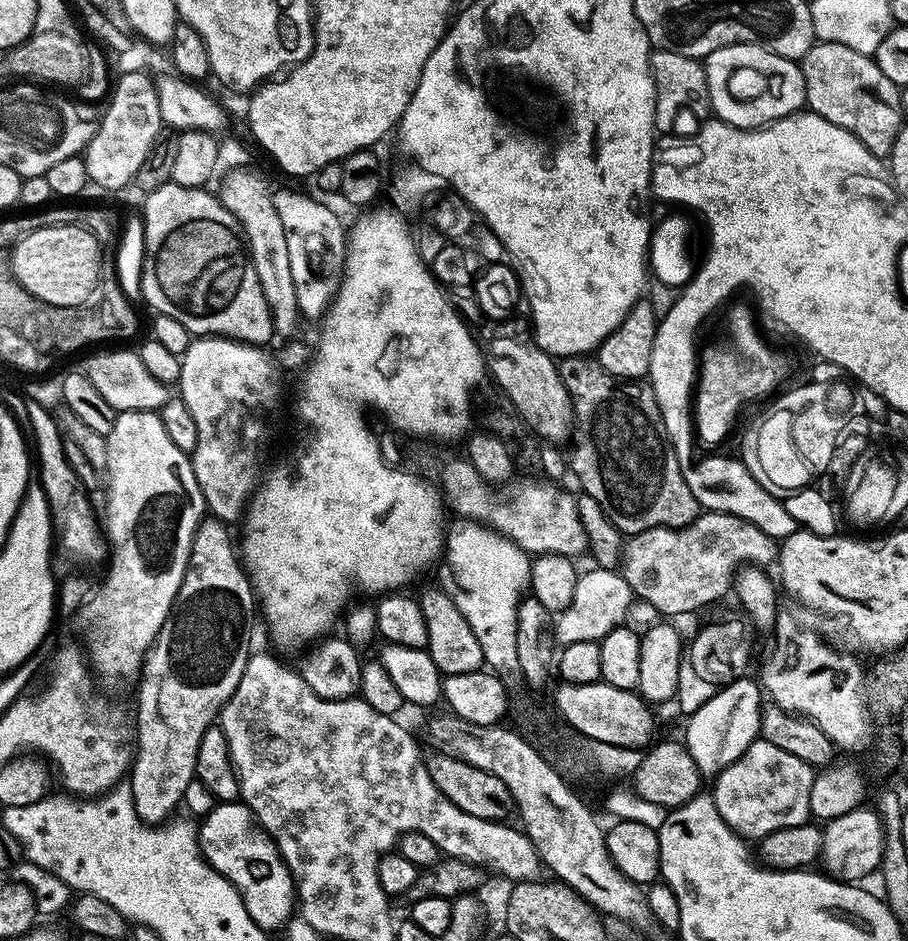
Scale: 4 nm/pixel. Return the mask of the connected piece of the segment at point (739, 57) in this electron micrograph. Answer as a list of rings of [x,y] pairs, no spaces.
[[[757,44],[726,46],[722,50],[714,50],[714,54],[707,56],[703,61],[703,66],[715,119],[724,120],[730,126],[745,130],[762,128],[805,107],[806,86],[799,63],[782,58],[771,52],[769,48],[763,48]]]

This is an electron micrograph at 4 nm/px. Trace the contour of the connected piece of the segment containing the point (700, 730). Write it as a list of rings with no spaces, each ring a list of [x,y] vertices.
[[[743,676],[723,685],[687,717],[689,720],[682,740],[701,775],[719,775],[725,766],[734,763],[759,737],[762,701],[758,696],[762,692],[757,681],[749,678]]]

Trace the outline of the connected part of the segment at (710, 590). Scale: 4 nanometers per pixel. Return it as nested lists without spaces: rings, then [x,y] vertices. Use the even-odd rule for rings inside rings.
[[[701,511],[696,520],[684,528],[654,528],[636,535],[629,535],[622,548],[622,575],[632,587],[633,597],[645,600],[661,612],[661,617],[676,618],[687,612],[696,612],[724,595],[729,595],[734,584],[734,573],[743,565],[768,566],[778,556],[778,544],[758,526],[725,512]]]

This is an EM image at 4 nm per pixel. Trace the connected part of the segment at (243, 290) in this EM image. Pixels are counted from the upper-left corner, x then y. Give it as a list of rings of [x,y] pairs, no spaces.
[[[169,182],[163,184],[158,190],[147,193],[143,200],[144,210],[142,210],[142,217],[145,226],[145,258],[141,270],[143,303],[148,303],[153,308],[151,310],[153,313],[169,316],[170,318],[175,318],[178,322],[182,322],[182,326],[186,326],[186,330],[191,332],[193,337],[222,336],[230,340],[240,340],[243,344],[267,345],[267,340],[274,336],[272,311],[266,302],[266,294],[262,294],[262,286],[258,286],[258,274],[254,274],[254,266],[252,265],[252,259],[248,257],[245,241],[238,235],[236,219],[223,208],[219,199],[213,193],[211,196],[208,190],[204,188],[187,188],[186,186],[178,186]]]

